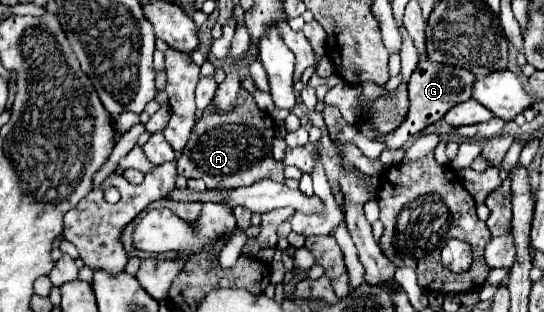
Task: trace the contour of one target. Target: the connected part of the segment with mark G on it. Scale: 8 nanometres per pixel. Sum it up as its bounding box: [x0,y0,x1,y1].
[382,60,474,148]

